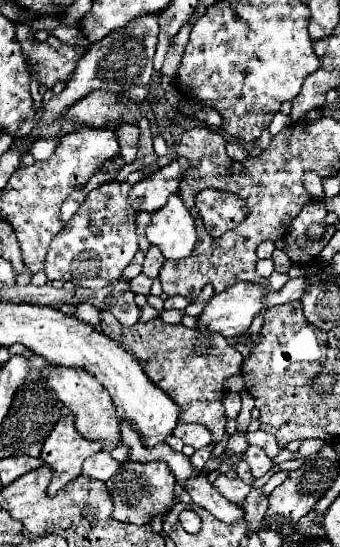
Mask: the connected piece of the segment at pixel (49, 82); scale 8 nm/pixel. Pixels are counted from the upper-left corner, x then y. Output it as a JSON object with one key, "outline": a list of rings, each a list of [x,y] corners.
{"outline":[[[17,24],[17,40],[21,42],[21,48],[25,56],[29,58],[29,64],[37,68],[39,82],[47,88],[53,88],[57,82],[67,82],[77,66],[77,62],[83,58],[85,50],[89,46],[73,46],[73,44],[61,44],[59,52],[57,48],[39,42],[33,38],[33,30],[25,24]]]}

